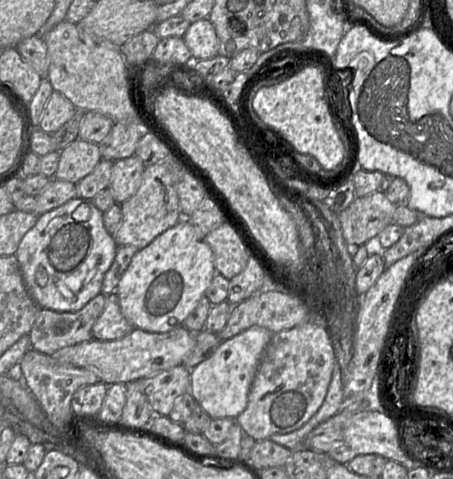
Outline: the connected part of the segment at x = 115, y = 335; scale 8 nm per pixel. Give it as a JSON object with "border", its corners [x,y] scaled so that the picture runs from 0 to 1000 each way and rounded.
{"border":[[[245,612],[234,618],[230,645],[203,681],[203,706],[219,712],[258,710],[294,685],[267,651],[260,618]]]}

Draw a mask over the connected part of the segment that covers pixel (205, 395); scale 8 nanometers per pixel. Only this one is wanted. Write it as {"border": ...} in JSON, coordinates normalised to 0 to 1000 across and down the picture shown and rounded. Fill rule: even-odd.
{"border":[[[556,681],[488,712],[459,747],[419,772],[417,816],[466,875],[521,875],[543,854],[556,797],[603,697],[587,685]]]}

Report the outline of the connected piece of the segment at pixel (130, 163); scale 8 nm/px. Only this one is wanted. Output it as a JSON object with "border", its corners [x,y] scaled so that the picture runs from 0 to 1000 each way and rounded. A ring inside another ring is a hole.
{"border":[[[298,322],[249,340],[238,392],[256,426],[269,426],[300,403],[318,353],[320,344]]]}

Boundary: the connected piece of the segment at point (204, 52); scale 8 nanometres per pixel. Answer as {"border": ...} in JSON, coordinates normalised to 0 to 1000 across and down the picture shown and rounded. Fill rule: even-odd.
{"border":[[[459,38],[422,48],[404,81],[426,127],[464,123],[481,115],[483,84]]]}

